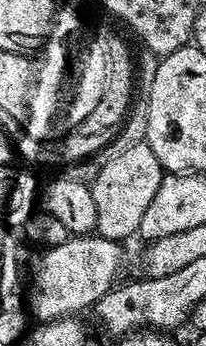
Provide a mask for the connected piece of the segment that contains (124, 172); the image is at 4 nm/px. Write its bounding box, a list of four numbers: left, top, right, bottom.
[90,141,163,241]

